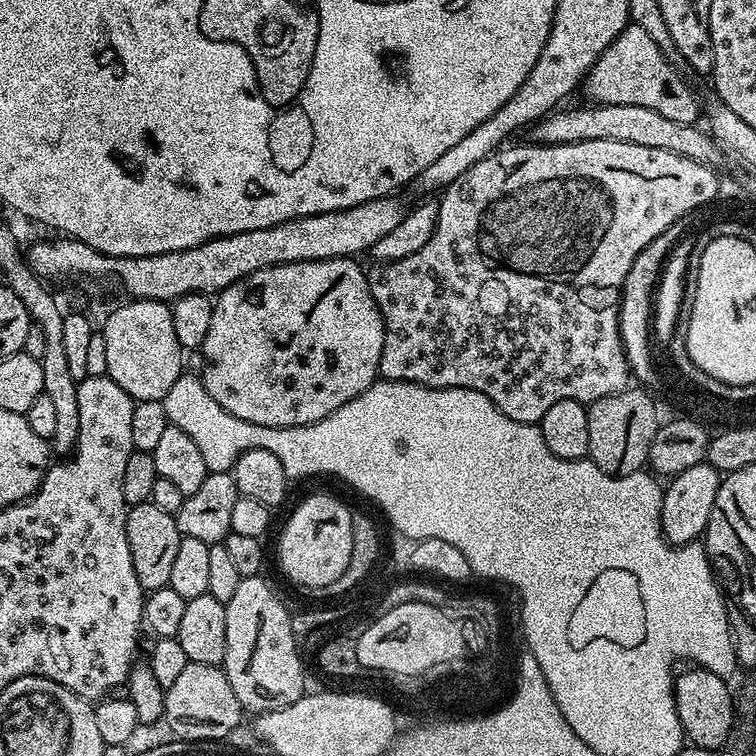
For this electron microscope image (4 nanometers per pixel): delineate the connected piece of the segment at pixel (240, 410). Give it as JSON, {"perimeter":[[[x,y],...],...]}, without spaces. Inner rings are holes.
{"perimeter":[[[339,256],[329,260],[311,260],[310,262],[294,262],[279,264],[273,268],[263,268],[230,286],[226,286],[215,297],[212,309],[214,318],[210,318],[210,330],[206,334],[206,342],[202,349],[204,355],[204,372],[202,379],[210,398],[222,406],[234,418],[242,418],[242,422],[250,422],[267,428],[293,428],[303,424],[313,424],[326,418],[338,406],[358,398],[371,384],[375,384],[380,376],[380,359],[384,345],[384,319],[370,294],[368,272],[360,269],[359,259],[351,256]]]}

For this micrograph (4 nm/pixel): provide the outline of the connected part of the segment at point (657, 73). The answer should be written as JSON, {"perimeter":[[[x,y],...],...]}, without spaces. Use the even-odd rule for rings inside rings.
{"perimeter":[[[630,22],[622,34],[606,46],[598,62],[594,62],[584,77],[582,92],[589,96],[589,101],[597,104],[647,106],[674,122],[696,124],[702,116],[702,100],[700,104],[695,90],[684,81],[683,74],[676,67],[673,61],[665,58],[658,42],[654,42],[642,26]]]}

